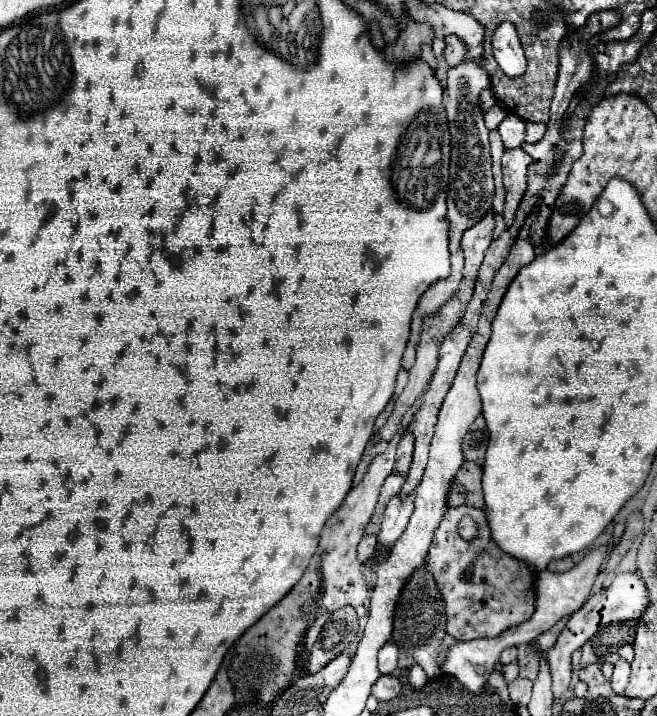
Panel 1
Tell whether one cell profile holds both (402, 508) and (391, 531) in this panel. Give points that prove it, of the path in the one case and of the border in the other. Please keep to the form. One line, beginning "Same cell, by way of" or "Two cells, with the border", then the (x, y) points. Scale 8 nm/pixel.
Same cell, by way of (399, 525)

